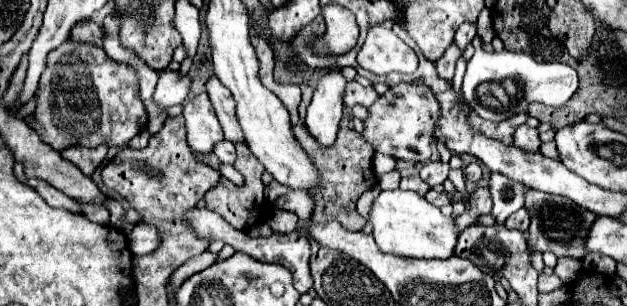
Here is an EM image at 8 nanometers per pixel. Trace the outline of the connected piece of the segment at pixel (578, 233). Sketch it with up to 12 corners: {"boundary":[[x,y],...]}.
{"boundary":[[527,190],[529,252],[581,260],[595,214]]}

